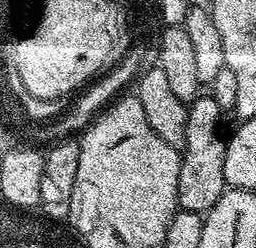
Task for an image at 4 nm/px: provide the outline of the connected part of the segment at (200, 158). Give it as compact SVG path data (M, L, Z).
M199 96L193 102L188 103L188 107L187 140L180 151L181 167L179 168L177 204L182 210L204 216L227 189L223 180L223 156L225 155L226 139L226 135L221 134L223 112L219 108L219 104L215 104L212 96Z

